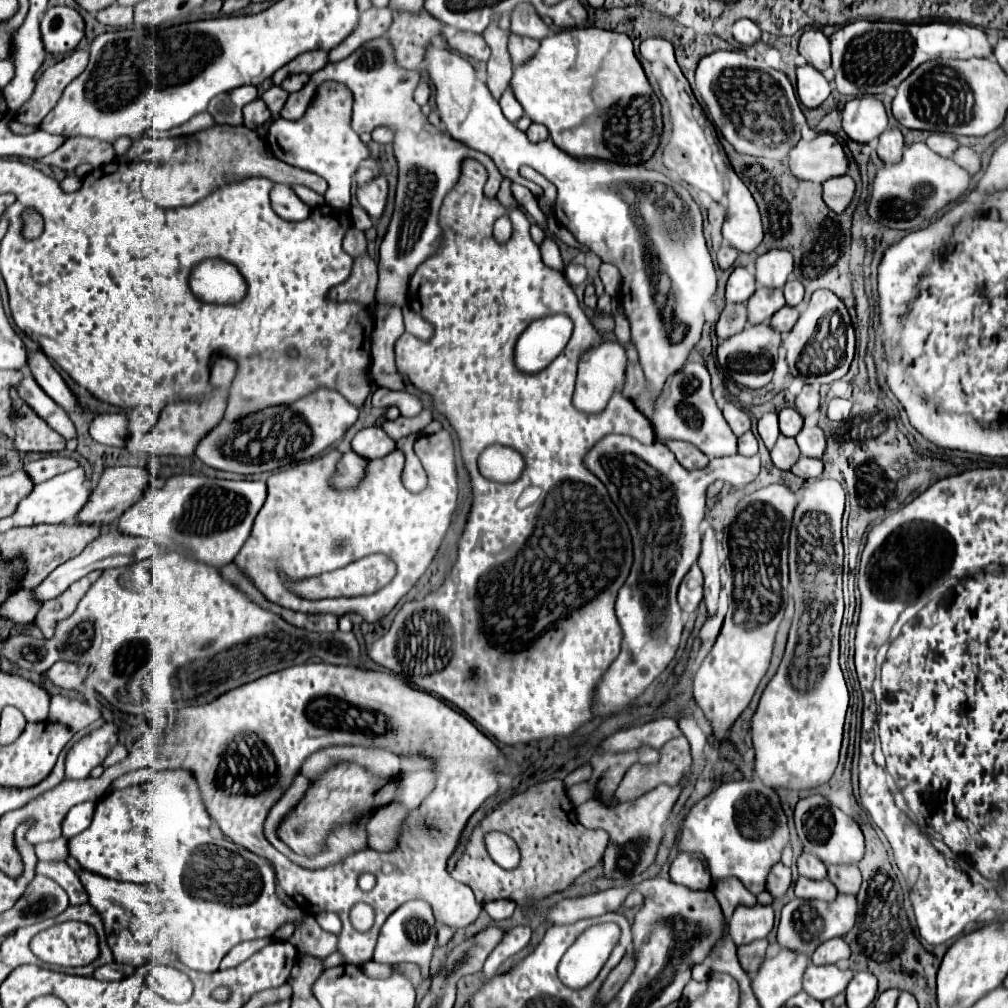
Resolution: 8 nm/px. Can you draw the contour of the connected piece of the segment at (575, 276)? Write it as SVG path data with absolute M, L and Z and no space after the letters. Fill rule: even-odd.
M572 265L572 267L566 267L564 269L564 275L566 275L566 279L568 279L568 283L570 285L580 285L580 283L584 283L586 281L586 269L584 267L578 267L578 265Z

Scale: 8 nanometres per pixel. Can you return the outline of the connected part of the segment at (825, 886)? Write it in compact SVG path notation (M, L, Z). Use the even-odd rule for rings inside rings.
M798 877L796 881L796 897L800 899L820 899L820 901L834 901L838 891L834 889L834 885L830 885L828 879L822 879L822 881L810 881L806 877Z

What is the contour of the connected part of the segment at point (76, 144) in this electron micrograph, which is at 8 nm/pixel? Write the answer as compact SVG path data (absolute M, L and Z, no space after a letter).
M70 137L64 141L64 145L58 147L56 153L50 153L40 161L72 173L82 163L90 163L92 167L102 167L104 163L110 163L114 159L116 159L116 153L112 145L106 145L104 141L94 141L88 137Z

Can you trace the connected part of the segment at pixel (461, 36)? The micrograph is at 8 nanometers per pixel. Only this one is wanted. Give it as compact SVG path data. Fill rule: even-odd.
M458 31L458 33L450 35L446 41L448 41L450 49L454 49L454 51L458 51L462 55L474 57L478 61L488 61L488 57L490 57L490 47L486 45L482 35Z

